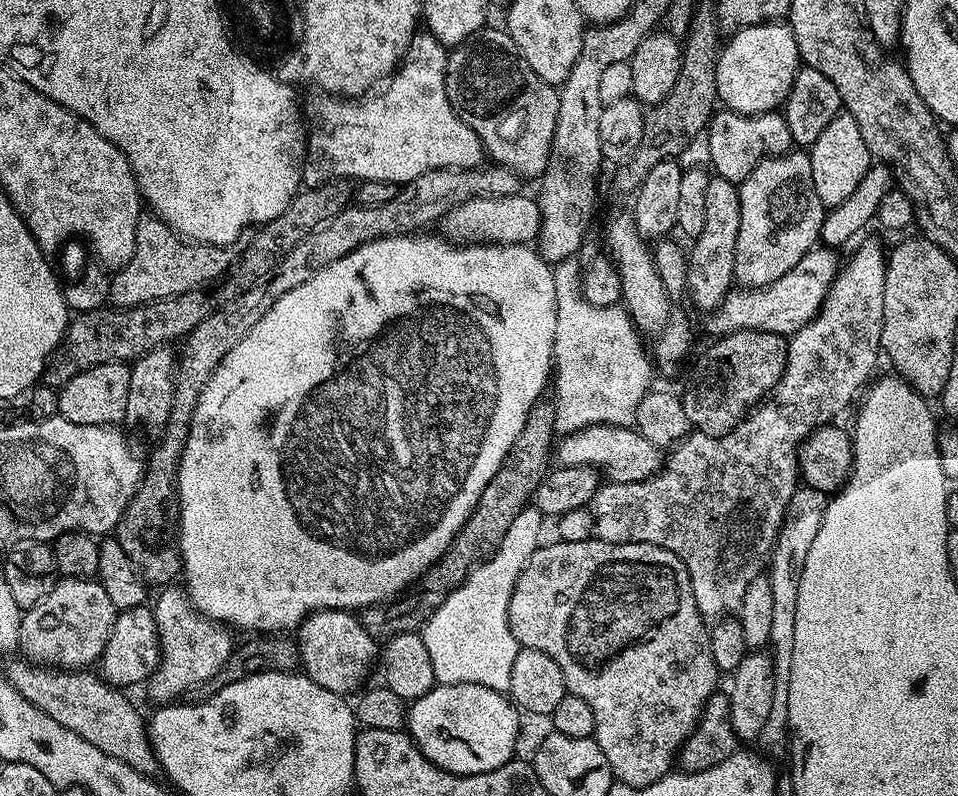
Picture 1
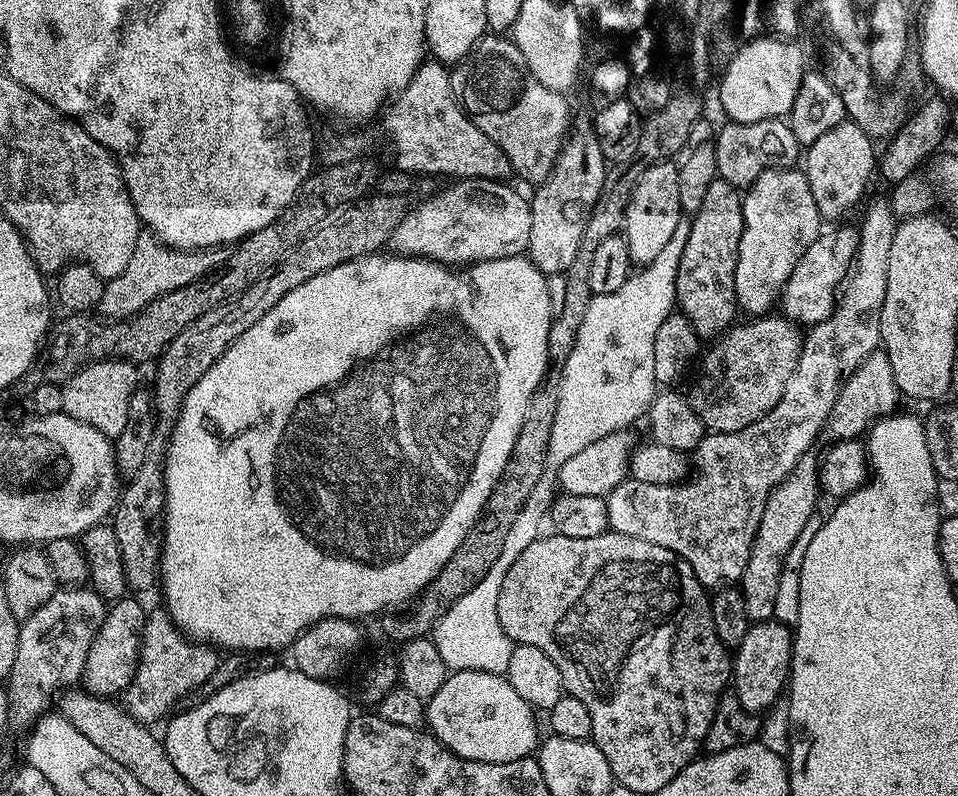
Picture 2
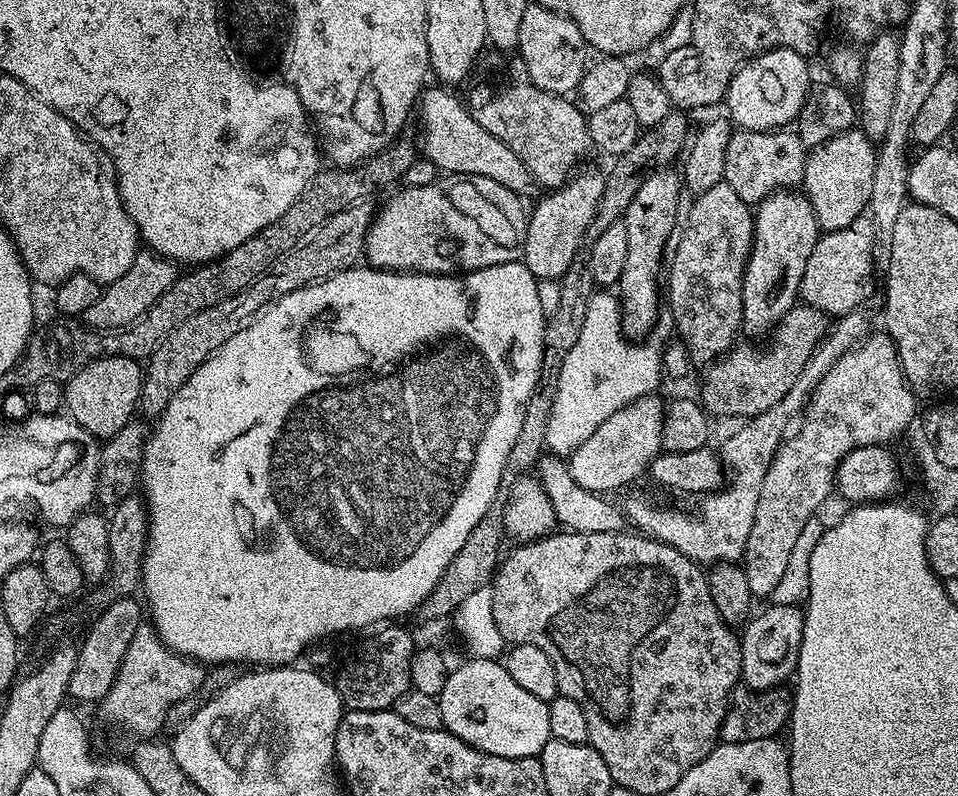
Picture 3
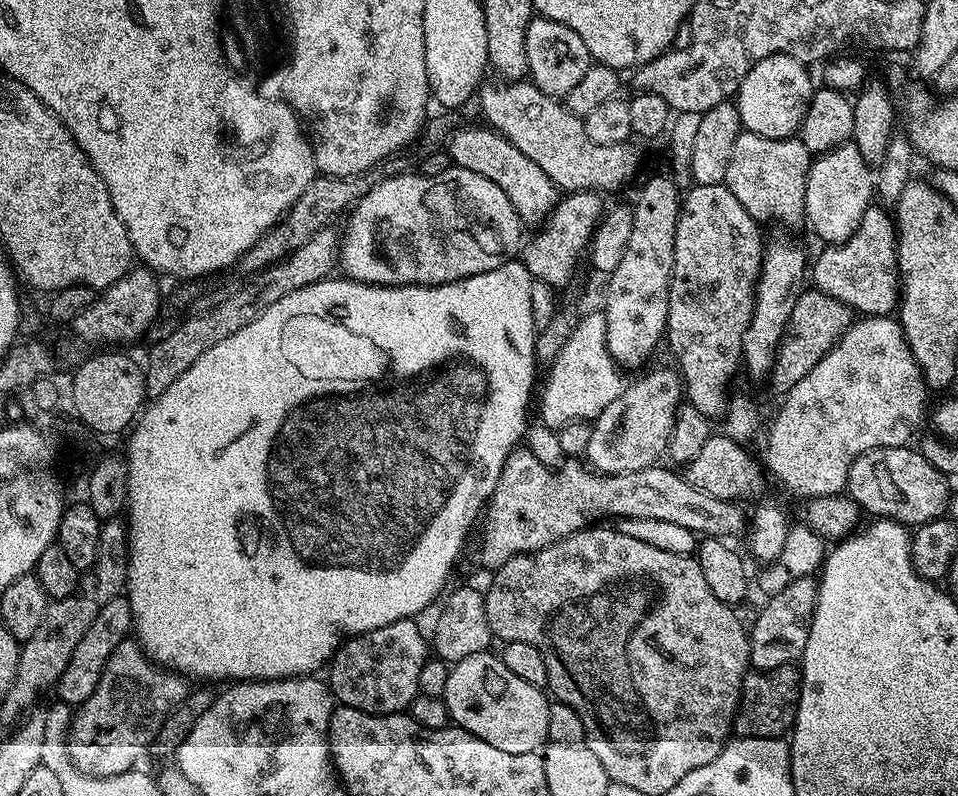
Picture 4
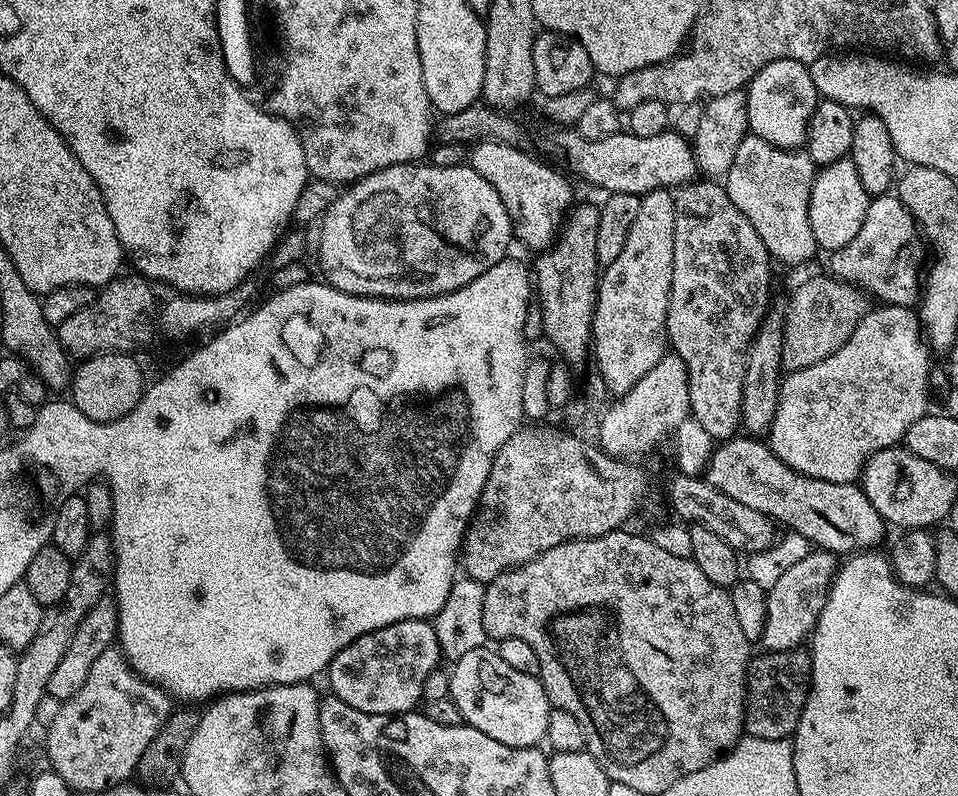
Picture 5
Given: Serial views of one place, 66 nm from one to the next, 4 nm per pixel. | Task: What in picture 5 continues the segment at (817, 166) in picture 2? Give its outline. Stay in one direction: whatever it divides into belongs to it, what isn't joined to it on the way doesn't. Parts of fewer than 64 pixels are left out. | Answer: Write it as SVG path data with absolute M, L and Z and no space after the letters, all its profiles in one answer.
M850 158L823 165L816 173L810 200L811 230L817 247L831 254L848 245L865 221L869 199L857 167Z

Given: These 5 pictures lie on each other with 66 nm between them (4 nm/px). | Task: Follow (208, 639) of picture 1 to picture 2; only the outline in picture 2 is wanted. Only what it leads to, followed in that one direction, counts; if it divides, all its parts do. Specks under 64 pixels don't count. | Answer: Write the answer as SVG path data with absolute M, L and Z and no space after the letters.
M157 606L144 617L144 633L140 636L140 663L136 666L134 678L122 693L122 704L129 715L138 721L163 721L175 709L182 694L194 690L194 686L202 686L202 682L214 674L221 659L221 653L215 647L203 642L189 642L176 627L167 608Z

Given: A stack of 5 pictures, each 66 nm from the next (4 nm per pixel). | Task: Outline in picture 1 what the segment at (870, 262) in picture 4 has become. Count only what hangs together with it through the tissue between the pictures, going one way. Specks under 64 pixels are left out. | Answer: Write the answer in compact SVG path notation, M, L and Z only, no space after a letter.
M827 246L811 248L802 258L802 262L798 262L794 270L782 274L778 282L770 282L770 286L765 288L729 292L727 298L713 312L707 313L705 320L708 321L704 328L709 332L709 337L719 338L728 336L731 332L758 330L790 338L819 314L842 264L842 260L836 256L839 255Z

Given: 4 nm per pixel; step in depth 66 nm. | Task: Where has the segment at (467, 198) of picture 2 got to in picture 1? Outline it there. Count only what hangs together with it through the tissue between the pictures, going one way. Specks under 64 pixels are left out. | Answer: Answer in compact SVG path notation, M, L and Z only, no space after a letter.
M525 194L515 196L479 196L462 202L445 213L443 235L452 242L531 245L540 235L540 206Z

